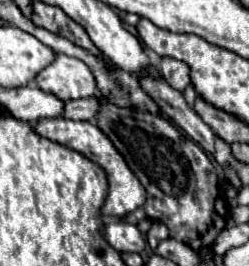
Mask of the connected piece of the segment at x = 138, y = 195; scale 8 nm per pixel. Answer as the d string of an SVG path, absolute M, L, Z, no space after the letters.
M55 117L55 119L43 119L37 125L33 125L35 131L51 141L57 141L65 147L71 147L75 151L79 151L81 155L89 157L91 161L95 161L97 165L101 165L107 173L109 179L109 195L107 201L101 209L103 215L113 215L113 217L123 217L131 211L135 211L137 207L141 207L147 199L145 187L139 183L139 179L135 177L135 173L129 169L129 165L125 163L125 159L121 157L121 153L115 149L115 145L111 143L111 139L93 123L89 121L73 121L73 119L63 119L63 117Z

